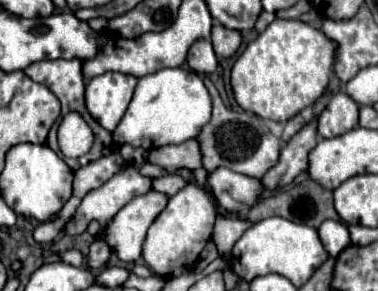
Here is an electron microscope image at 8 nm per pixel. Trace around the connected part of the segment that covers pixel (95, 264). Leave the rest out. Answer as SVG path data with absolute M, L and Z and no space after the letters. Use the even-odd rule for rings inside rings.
M96 240L90 246L90 252L86 256L86 268L98 270L98 268L102 268L108 262L108 258L110 258L110 248L102 240Z

